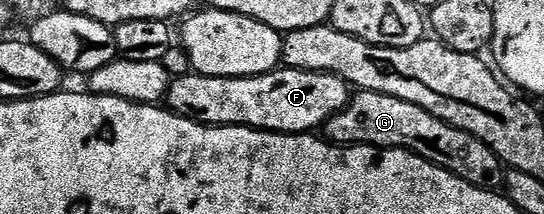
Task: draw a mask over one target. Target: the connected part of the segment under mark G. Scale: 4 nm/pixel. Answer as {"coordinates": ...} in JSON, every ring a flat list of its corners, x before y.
{"coordinates":[[359,91,352,94,347,107,327,120,325,135,335,145,399,147,402,151,413,151,434,167,451,171,475,187,503,187,505,165,493,153,493,149,489,149,489,145,469,133,451,127,444,119,421,109,421,105,401,101,401,97,393,97,380,91]]}

